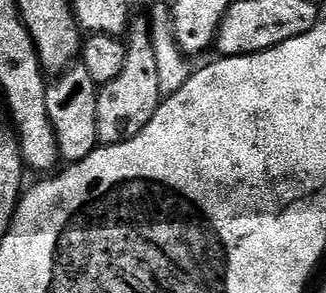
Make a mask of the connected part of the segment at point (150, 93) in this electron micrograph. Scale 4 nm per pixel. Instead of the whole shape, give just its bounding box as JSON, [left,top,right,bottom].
[95,22,163,146]

